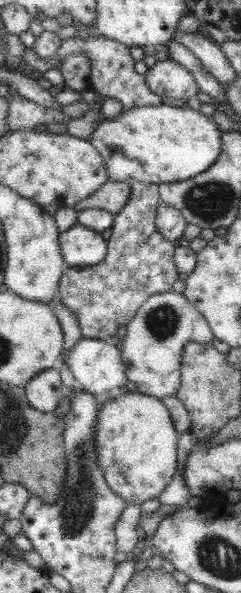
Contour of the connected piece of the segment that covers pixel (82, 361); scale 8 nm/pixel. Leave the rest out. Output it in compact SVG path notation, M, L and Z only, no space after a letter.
M84 337L68 352L65 361L74 373L77 384L88 391L113 396L126 389L129 366L125 362L124 352L110 341Z

